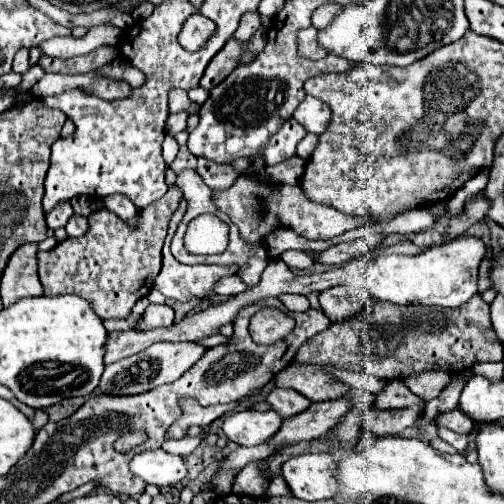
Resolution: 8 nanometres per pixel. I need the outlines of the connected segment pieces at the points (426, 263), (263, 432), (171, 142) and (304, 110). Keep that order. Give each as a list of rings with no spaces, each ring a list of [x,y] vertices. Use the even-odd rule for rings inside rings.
[[[461,236],[449,244],[429,248],[417,256],[381,256],[369,266],[363,288],[373,298],[383,302],[457,308],[477,294],[477,270],[485,254],[487,246],[483,240]]]
[[[241,410],[233,412],[225,418],[223,432],[229,440],[239,446],[257,446],[267,442],[273,434],[279,432],[283,420],[277,412],[257,412],[257,410]]]
[[[165,136],[165,140],[163,140],[163,158],[165,158],[167,166],[175,160],[177,152],[179,152],[179,146],[177,146],[175,138],[173,136]]]
[[[307,96],[307,98],[297,106],[293,118],[295,118],[301,126],[305,126],[307,132],[319,136],[319,134],[323,134],[323,132],[327,130],[329,122],[331,122],[331,108],[329,108],[325,102],[317,100],[317,98],[313,98],[313,96]]]

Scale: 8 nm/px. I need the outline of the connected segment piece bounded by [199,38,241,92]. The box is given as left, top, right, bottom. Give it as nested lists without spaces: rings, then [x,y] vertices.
[[[235,38],[229,40],[229,44],[209,62],[209,68],[205,70],[203,78],[201,78],[201,88],[205,88],[207,92],[211,88],[215,88],[219,82],[223,82],[229,72],[233,72],[237,68],[237,56],[241,56],[241,42],[237,42]]]

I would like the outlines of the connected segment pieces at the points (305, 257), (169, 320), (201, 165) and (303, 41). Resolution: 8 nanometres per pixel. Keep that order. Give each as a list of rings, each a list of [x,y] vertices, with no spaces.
[[[287,250],[281,254],[281,260],[289,266],[289,268],[309,268],[313,266],[313,258],[305,252],[295,252],[295,250]]]
[[[149,304],[145,310],[145,316],[139,324],[139,330],[159,328],[159,326],[171,326],[173,324],[173,308],[167,304]]]
[[[197,158],[197,172],[203,176],[203,182],[211,190],[225,190],[233,186],[233,180],[239,176],[235,168],[226,164],[217,164],[205,158]]]
[[[313,26],[299,32],[297,46],[299,46],[299,56],[303,56],[303,58],[321,60],[327,56],[327,52],[317,44],[317,28],[313,28]]]

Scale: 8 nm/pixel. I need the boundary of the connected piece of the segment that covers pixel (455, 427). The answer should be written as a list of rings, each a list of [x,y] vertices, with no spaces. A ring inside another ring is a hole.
[[[459,408],[437,416],[437,422],[433,422],[433,424],[445,424],[449,430],[459,432],[459,434],[469,434],[469,432],[473,430],[473,418],[469,418],[469,416],[467,416],[463,410],[459,410]]]

